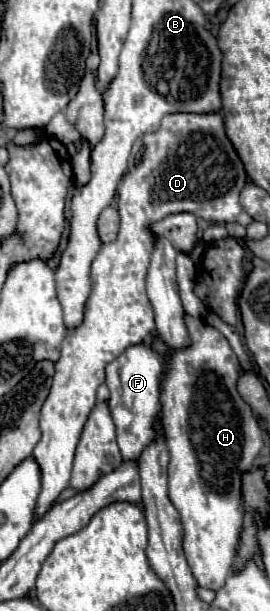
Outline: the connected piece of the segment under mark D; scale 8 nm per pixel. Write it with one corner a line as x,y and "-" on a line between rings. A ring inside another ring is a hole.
176,112
162,118
160,128
152,136
144,136
144,150
136,164
128,170
128,174
122,178
118,186
118,212
120,212
120,232
118,238
110,244
104,244
92,264
92,294
86,302
86,312
82,324
68,332
62,344
60,360
56,362
56,374
50,388
50,394
42,406
40,416
40,430
42,440
34,448
34,460
40,466
42,474
42,488
36,500
34,514
36,518
42,518
52,504
58,500
62,490
70,486
70,470
74,460
74,450
80,438
80,432
84,428
84,422
90,414
90,410
96,404
96,390
106,378
106,366
120,354
124,348
142,342
148,338
148,334
154,330
154,312
152,304
146,294
146,274
150,266
150,256
154,250
154,234
150,226
154,222
164,220
168,214
174,212
192,212
194,216
212,222
212,224
226,224
226,222
238,222
242,226
248,226
252,222
250,214
240,204
240,192
244,190
248,182
246,170
228,140
224,132
224,120
222,114
210,112
210,114
186,114

